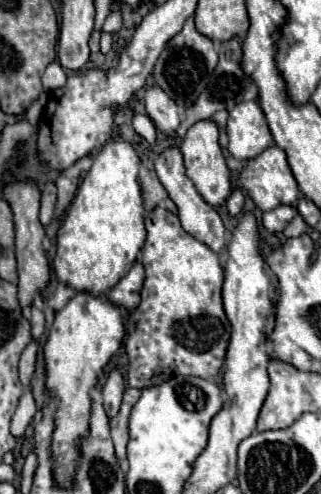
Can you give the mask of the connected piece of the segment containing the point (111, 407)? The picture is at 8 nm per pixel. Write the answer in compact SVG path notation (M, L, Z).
M115 369L115 371L111 371L111 375L109 375L109 379L107 379L105 387L103 387L103 409L105 409L109 419L113 419L119 413L123 391L125 391L123 375Z

